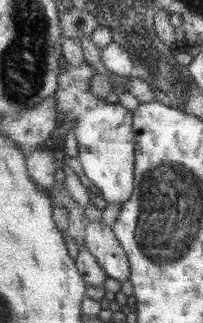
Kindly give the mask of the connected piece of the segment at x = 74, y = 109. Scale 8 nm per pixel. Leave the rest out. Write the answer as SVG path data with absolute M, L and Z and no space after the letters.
M86 61L83 67L73 67L69 64L59 76L60 88L57 91L59 104L58 117L64 121L77 118L77 125L72 130L78 141L78 161L81 163L84 173L89 177L100 191L107 203L123 205L134 195L136 184L136 141L134 134L134 112L128 110L120 103L107 103L103 98L90 92L90 79L97 75L96 69Z

